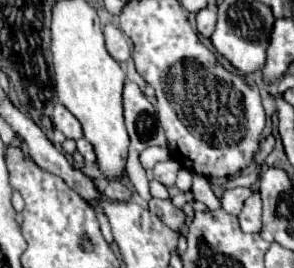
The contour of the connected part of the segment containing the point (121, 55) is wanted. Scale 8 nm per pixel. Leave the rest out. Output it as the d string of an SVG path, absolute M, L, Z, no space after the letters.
M105 25L103 29L103 35L105 35L105 47L109 51L109 55L115 59L115 61L127 61L131 55L129 51L129 43L127 43L127 37L123 35L121 29L117 29L115 25Z

